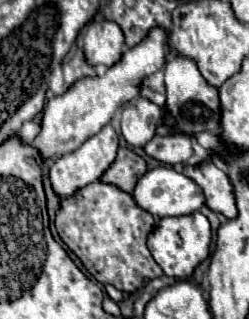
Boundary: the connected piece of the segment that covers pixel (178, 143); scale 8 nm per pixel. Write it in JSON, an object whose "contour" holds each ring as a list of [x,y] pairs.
{"contour":[[[174,132],[174,134],[156,134],[146,146],[144,146],[146,154],[166,162],[166,164],[184,164],[188,162],[188,158],[194,154],[192,150],[192,138],[188,134],[182,132]]]}

